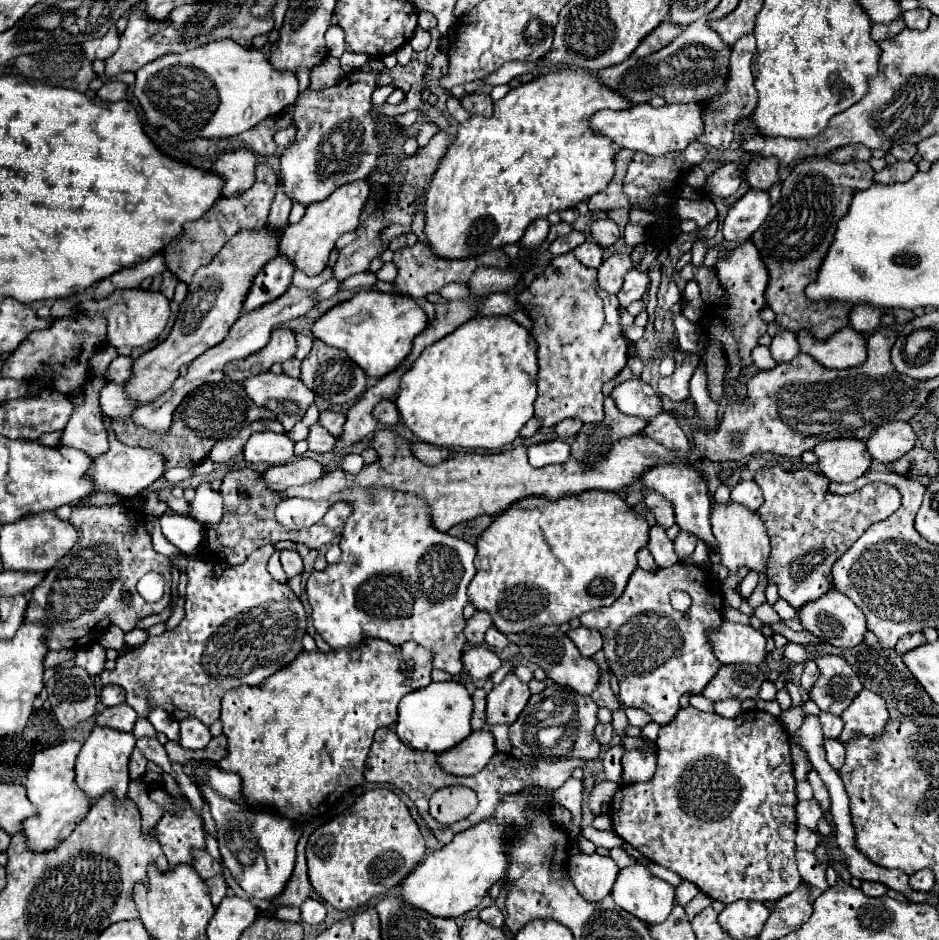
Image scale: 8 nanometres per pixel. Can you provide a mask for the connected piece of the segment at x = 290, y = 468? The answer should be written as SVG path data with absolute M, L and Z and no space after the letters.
M298 458L294 462L272 466L262 476L266 486L272 490L286 490L290 486L302 486L306 482L314 482L326 474L326 466L312 458Z

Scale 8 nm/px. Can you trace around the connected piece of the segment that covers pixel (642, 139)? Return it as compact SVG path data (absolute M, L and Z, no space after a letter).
M634 104L630 110L600 110L592 116L590 124L604 136L612 138L616 148L628 148L634 152L644 152L650 156L664 156L668 152L684 150L688 144L696 142L702 134L702 106L700 104L666 104L662 108L652 108L650 104Z

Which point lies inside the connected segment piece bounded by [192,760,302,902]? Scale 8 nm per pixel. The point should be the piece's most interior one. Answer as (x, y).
(259, 849)

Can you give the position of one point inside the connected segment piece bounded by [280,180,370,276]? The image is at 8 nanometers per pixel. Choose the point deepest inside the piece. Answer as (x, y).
(308, 244)

